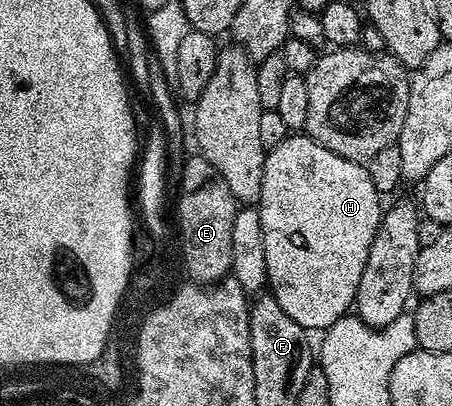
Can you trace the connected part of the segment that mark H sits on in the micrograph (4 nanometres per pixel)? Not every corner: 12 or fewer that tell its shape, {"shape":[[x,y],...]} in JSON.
{"shape":[[293,133],[265,153],[268,286],[323,332],[380,227],[367,165]]}

